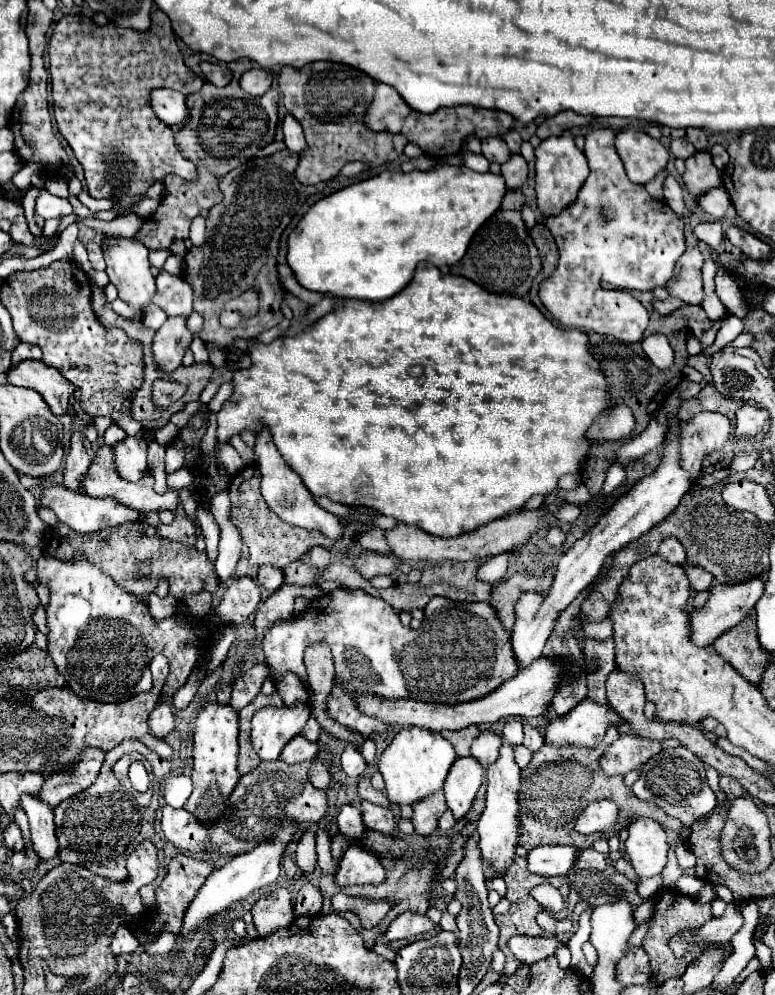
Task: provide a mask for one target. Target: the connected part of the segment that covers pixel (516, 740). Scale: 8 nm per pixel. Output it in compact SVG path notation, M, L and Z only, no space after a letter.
M506 721L502 727L502 737L508 745L520 745L522 743L522 723L520 721Z

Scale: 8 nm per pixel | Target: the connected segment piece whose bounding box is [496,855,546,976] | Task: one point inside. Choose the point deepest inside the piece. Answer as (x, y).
(521, 918)

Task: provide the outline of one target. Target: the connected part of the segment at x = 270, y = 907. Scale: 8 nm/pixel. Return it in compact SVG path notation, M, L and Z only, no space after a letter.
M278 887L266 897L260 897L252 907L252 917L260 937L276 933L276 929L288 927L296 919L292 891L286 887Z

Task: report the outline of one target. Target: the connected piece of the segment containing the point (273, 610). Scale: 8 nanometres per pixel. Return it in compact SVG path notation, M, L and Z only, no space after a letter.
M282 585L278 591L274 591L268 599L264 599L256 613L254 613L254 629L256 629L256 643L262 641L264 629L268 629L276 619L286 619L294 615L294 599L296 597L316 599L324 595L320 587L298 587L298 585Z

